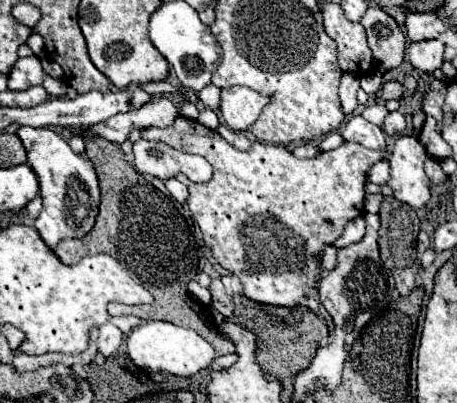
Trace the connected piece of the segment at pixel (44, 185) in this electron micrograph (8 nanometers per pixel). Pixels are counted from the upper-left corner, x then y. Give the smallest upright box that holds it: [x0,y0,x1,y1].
[17,127,99,249]

